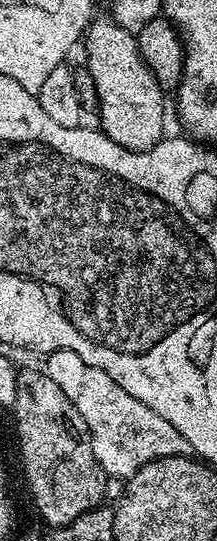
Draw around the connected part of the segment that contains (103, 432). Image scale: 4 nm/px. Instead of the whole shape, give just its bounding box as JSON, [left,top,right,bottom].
[45,351,191,479]

